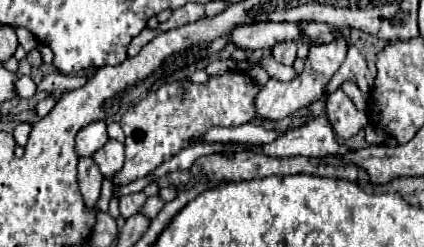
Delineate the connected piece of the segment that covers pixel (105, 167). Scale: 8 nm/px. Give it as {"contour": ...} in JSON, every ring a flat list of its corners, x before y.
{"contour":[[109,139,99,151,93,153,93,161,97,163,97,167,103,173,103,177,111,177,113,173,117,173,123,167,125,145,119,143,119,141]]}

